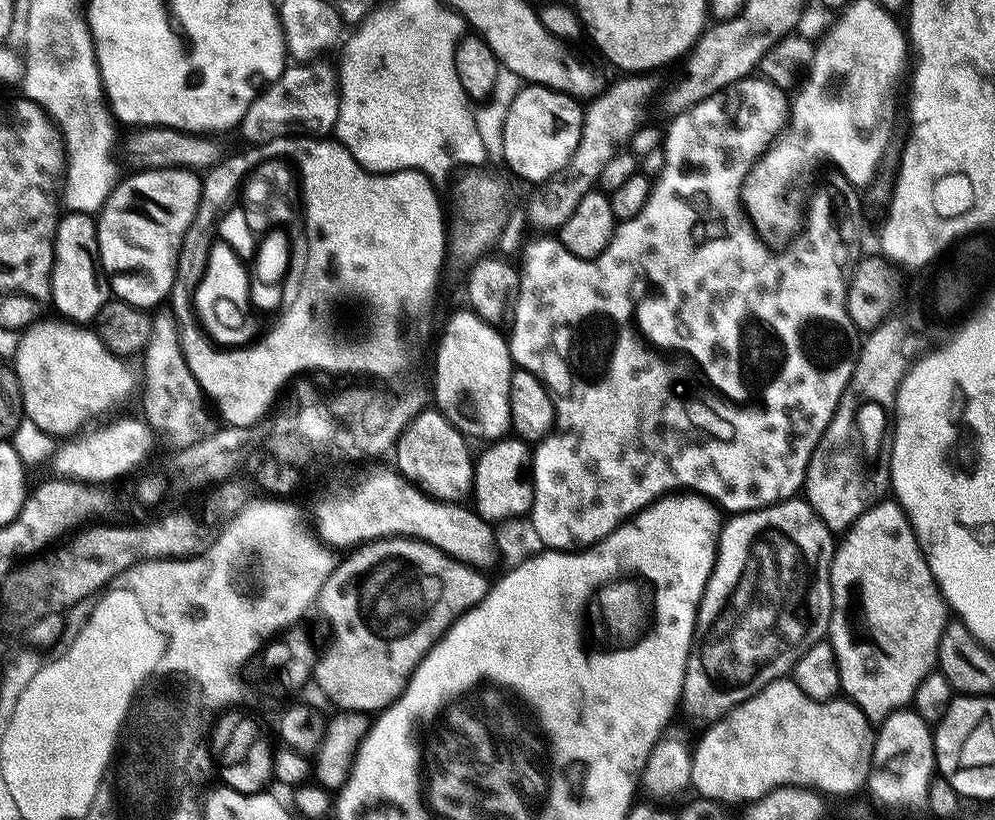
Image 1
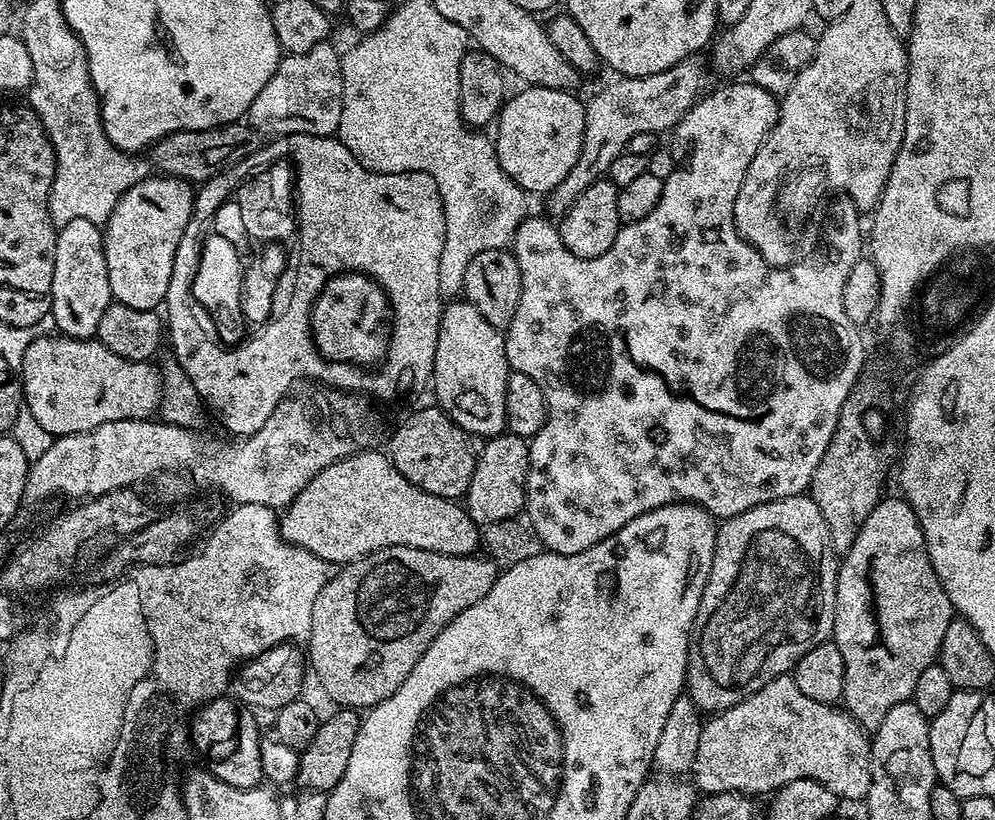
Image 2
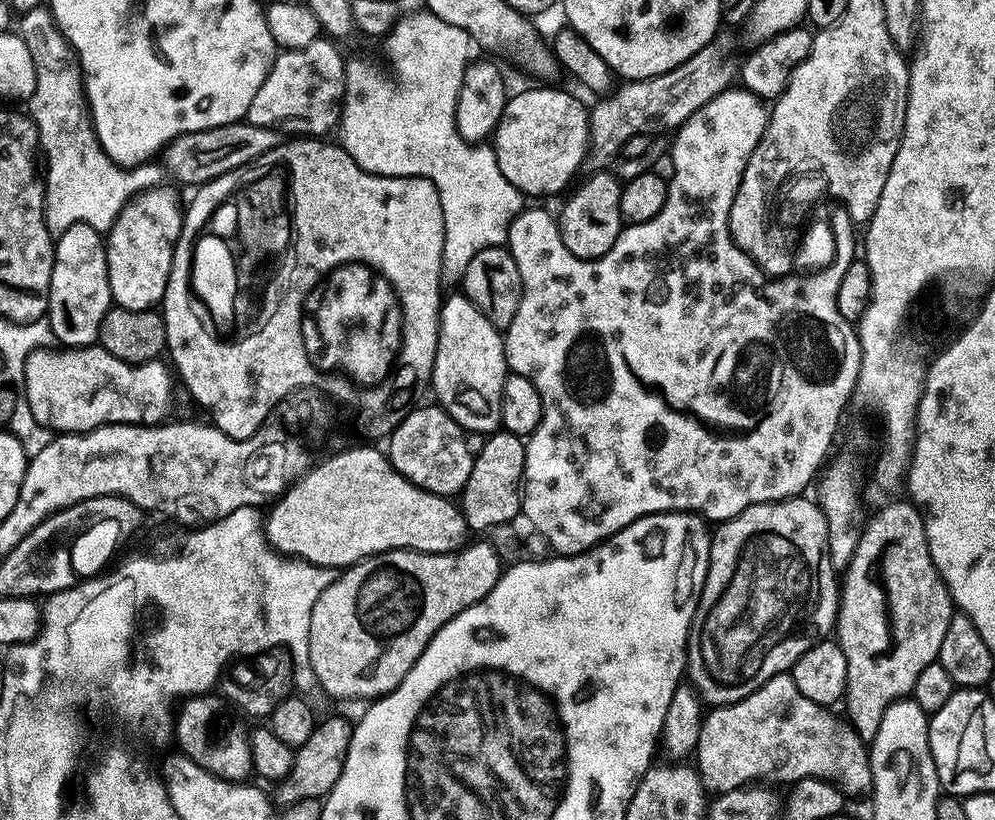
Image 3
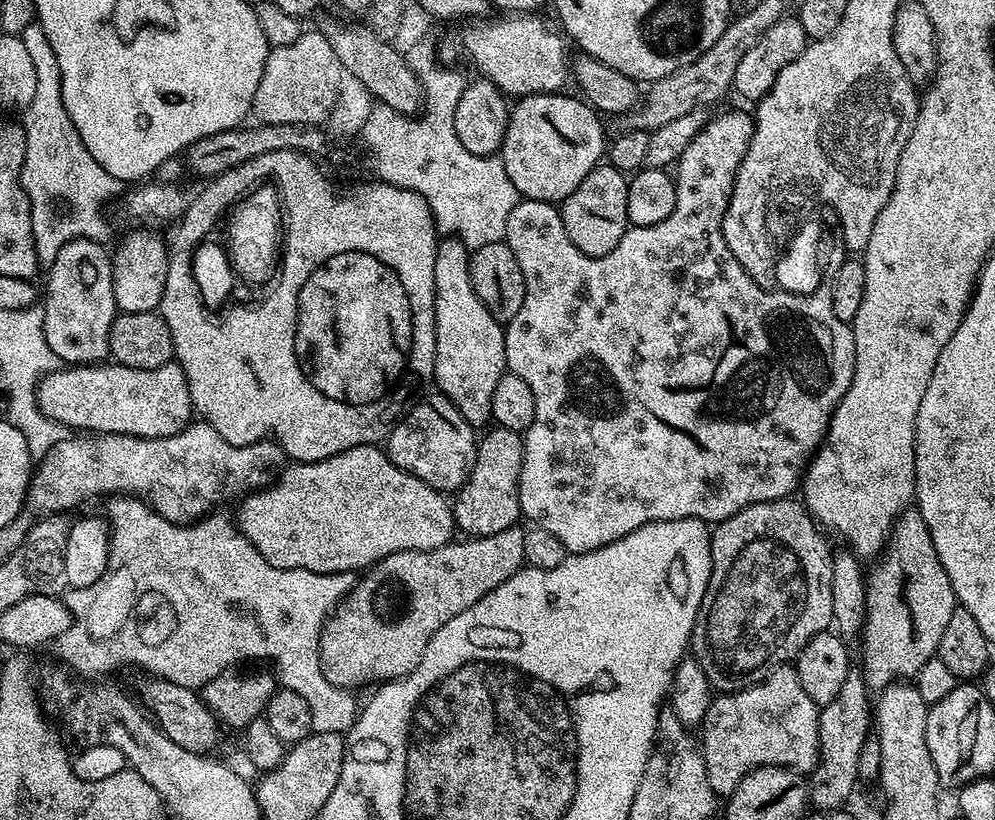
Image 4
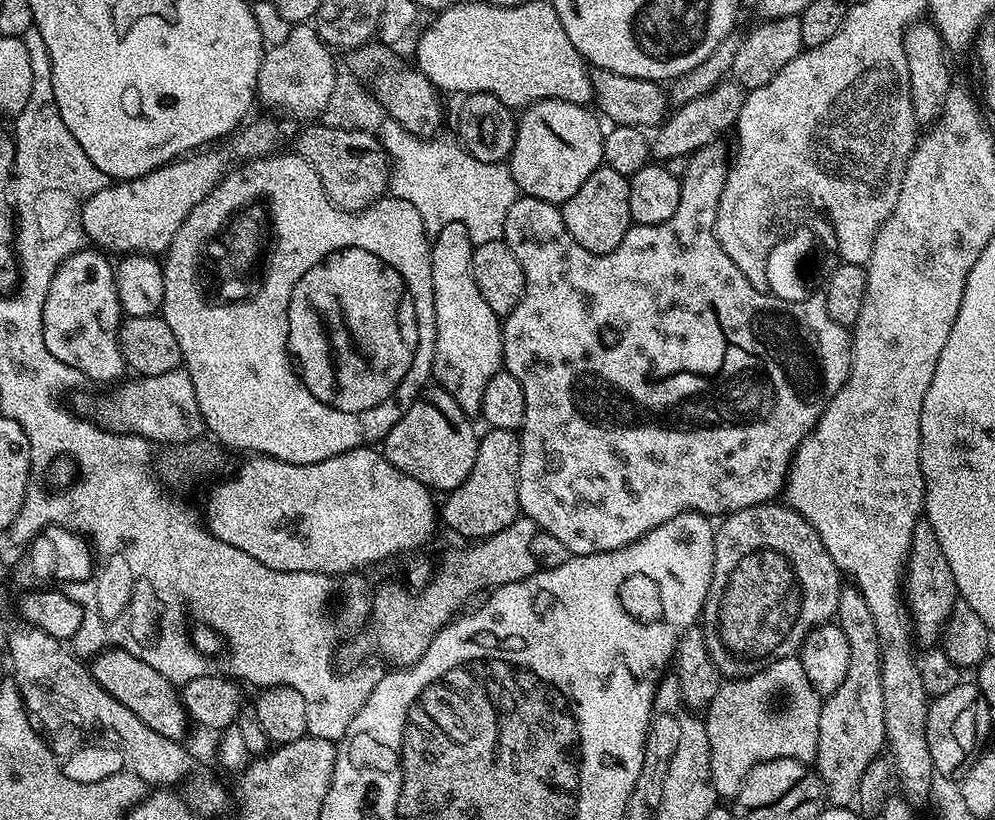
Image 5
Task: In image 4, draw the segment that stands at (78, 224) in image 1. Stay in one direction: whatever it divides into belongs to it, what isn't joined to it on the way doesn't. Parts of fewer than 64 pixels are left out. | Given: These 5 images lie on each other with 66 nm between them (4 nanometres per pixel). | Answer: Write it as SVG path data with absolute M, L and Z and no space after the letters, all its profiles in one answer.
M99 239L66 242L47 269L48 289L42 292L44 337L50 350L68 366L99 364L109 359L110 326L118 315L112 285L112 258Z

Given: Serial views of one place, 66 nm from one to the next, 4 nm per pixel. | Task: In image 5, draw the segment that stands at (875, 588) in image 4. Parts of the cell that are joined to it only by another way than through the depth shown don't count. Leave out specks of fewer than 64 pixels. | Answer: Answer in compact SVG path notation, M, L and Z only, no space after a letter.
M924 518L917 520L912 530L912 545L904 565L902 591L908 605L915 643L920 646L935 645L942 635L950 610L957 602L958 593L954 574L950 574L950 562L946 562L946 554L942 554L938 538Z

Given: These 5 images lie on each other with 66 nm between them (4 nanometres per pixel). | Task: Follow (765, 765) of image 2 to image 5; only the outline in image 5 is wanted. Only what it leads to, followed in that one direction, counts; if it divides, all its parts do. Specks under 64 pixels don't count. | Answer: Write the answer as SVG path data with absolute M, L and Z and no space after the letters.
M795 655L774 660L749 676L721 683L714 702L706 709L710 774L717 797L734 798L749 770L762 762L778 758L815 761L821 703L820 693L810 686L810 678Z

